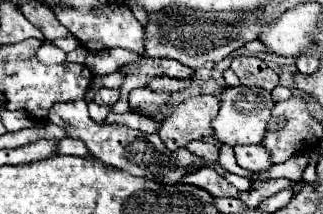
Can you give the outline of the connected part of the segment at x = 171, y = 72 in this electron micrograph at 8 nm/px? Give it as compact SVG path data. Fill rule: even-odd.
M149 56L125 64L121 68L121 74L125 76L125 84L121 86L121 100L127 100L127 94L135 88L147 88L155 76L167 76L177 80L193 78L193 70L183 66L181 62L167 60L167 58L149 58Z

